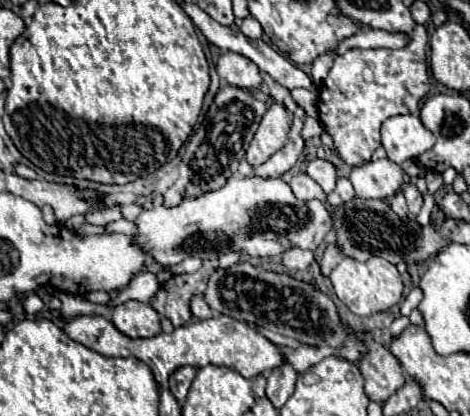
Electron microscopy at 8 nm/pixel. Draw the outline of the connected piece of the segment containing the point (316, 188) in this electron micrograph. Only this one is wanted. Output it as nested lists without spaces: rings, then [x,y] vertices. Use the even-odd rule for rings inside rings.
[[[297,174],[297,176],[293,176],[289,184],[291,184],[291,188],[293,188],[293,194],[295,194],[299,200],[313,200],[313,198],[317,198],[317,200],[325,202],[325,192],[323,192],[321,186],[319,186],[313,178],[309,178],[307,174]]]

